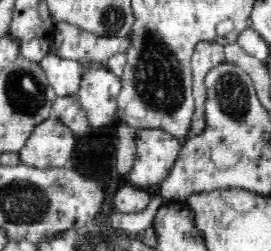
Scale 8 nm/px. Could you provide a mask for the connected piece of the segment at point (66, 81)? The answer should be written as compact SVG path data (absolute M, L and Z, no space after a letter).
M52 51L40 62L50 86L59 97L75 96L82 81L83 64L71 59L61 59Z

